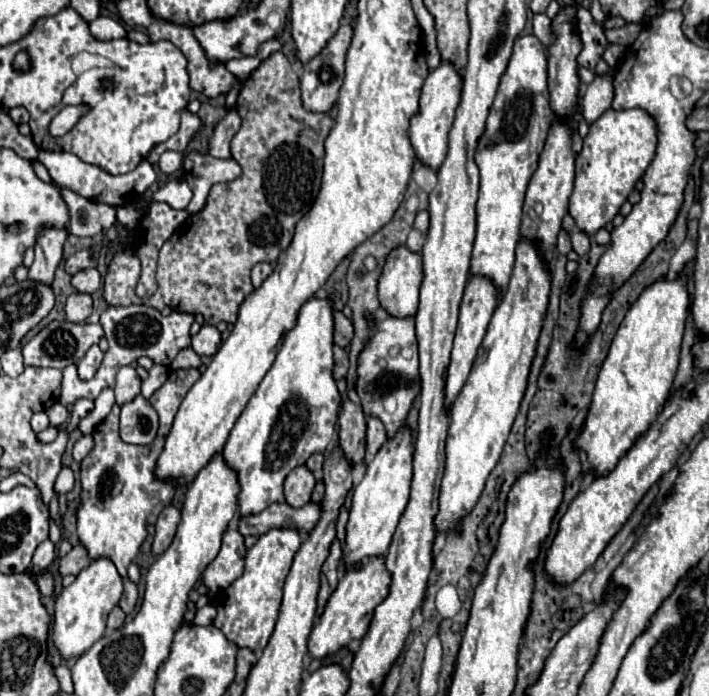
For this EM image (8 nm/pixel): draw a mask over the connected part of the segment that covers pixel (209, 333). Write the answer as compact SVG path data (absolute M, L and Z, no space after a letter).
M204 324L202 330L196 336L192 336L192 348L198 356L214 356L220 342L222 342L222 336L220 336L218 328L208 326L208 324Z

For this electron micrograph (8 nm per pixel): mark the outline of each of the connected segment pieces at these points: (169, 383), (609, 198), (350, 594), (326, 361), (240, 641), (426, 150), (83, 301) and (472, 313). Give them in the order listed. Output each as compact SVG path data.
M196 368L188 370L172 370L168 374L166 384L150 396L150 404L158 410L160 428L158 436L148 446L126 444L118 436L118 414L120 408L114 406L112 412L106 416L102 424L94 430L94 448L82 460L82 494L80 494L80 508L78 508L78 538L88 552L90 560L110 558L122 578L126 578L128 564L136 558L140 544L148 536L146 524L154 524L162 508L172 502L176 486L172 482L156 480L154 466L164 448L164 438L170 432L172 420L178 412L180 402L184 400L190 386L200 378Z
M640 108L632 110L606 110L594 120L584 136L584 146L576 156L576 182L570 196L568 214L576 226L590 238L604 228L628 200L634 184L642 178L644 170L656 154L656 124Z
M370 558L362 562L362 566L346 572L338 580L336 590L330 594L324 606L324 612L318 616L316 624L312 626L312 632L308 638L310 656L316 660L322 660L338 652L340 648L346 648L354 640L360 640L368 630L374 608L386 598L388 586L390 586L390 572L384 566L384 558Z
M318 298L308 300L298 310L296 324L290 332L284 334L284 342L276 354L272 368L262 378L256 394L246 404L244 412L240 414L240 418L236 420L236 424L228 436L222 456L224 456L226 464L230 466L230 470L234 470L238 476L238 486L240 486L238 512L242 518L250 516L250 514L258 514L274 502L282 502L284 500L284 492L282 492L284 478L296 466L302 466L310 454L324 452L328 440L334 436L334 424L336 424L336 416L338 416L342 398L340 398L340 394L336 390L336 382L332 378L332 368L334 368L332 332L334 332L334 318L332 318L330 302L318 300Z
M280 528L266 532L248 550L244 574L224 592L218 594L218 602L214 596L214 606L218 610L218 616L214 618L214 626L218 626L224 632L224 636L230 642L234 642L238 648L250 648L252 652L266 648L278 618L284 578L288 576L294 554L298 552L300 546L302 546L302 538L298 530Z
M442 62L434 72L430 72L428 80L424 82L418 114L414 114L410 120L408 134L410 134L410 144L414 148L416 160L420 160L424 166L432 170L438 170L446 158L448 132L454 122L454 110L460 102L460 90L462 90L462 76L454 70L450 62Z
M74 292L66 300L66 320L68 322L84 322L92 314L92 298L90 294Z
M474 276L468 280L466 284L466 290L464 290L464 298L462 298L462 304L460 304L460 320L458 320L458 328L456 328L456 336L454 336L454 346L452 346L452 354L450 354L450 366L448 366L448 376L446 376L446 390L444 390L444 398L446 398L446 410L450 410L452 402L458 398L468 374L470 374L470 368L472 368L472 362L476 358L476 352L482 344L482 338L486 334L486 326L490 322L490 314L494 314L494 306L498 306L498 294L496 294L496 288L494 284L488 280L488 278L482 278L482 276Z

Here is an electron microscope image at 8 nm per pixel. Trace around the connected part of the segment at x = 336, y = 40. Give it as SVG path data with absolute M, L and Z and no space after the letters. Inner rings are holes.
M344 22L340 26L340 30L336 32L336 36L328 42L328 46L304 66L304 74L300 78L300 90L302 90L302 104L306 110L328 112L334 106L334 102L338 98L338 90L344 80L344 60L346 60L346 52L350 48L350 42L352 42L352 32L354 32L352 24Z

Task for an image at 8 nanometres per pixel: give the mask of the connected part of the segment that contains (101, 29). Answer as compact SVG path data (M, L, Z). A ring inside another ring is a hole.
M98 16L94 22L90 22L90 32L98 40L114 40L126 36L124 26L108 16Z

